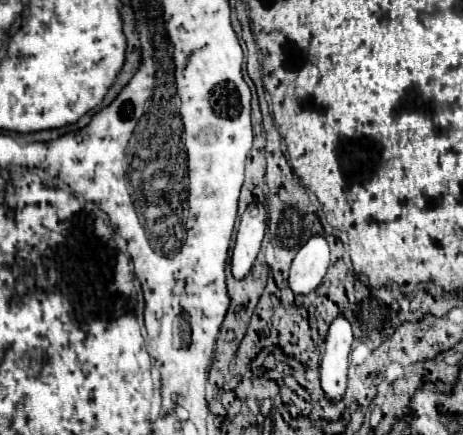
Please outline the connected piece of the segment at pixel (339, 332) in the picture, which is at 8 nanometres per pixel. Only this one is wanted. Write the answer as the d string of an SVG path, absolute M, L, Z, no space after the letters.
M337 317L325 337L325 355L321 359L321 389L327 401L341 401L347 387L347 357L353 333L345 317Z

